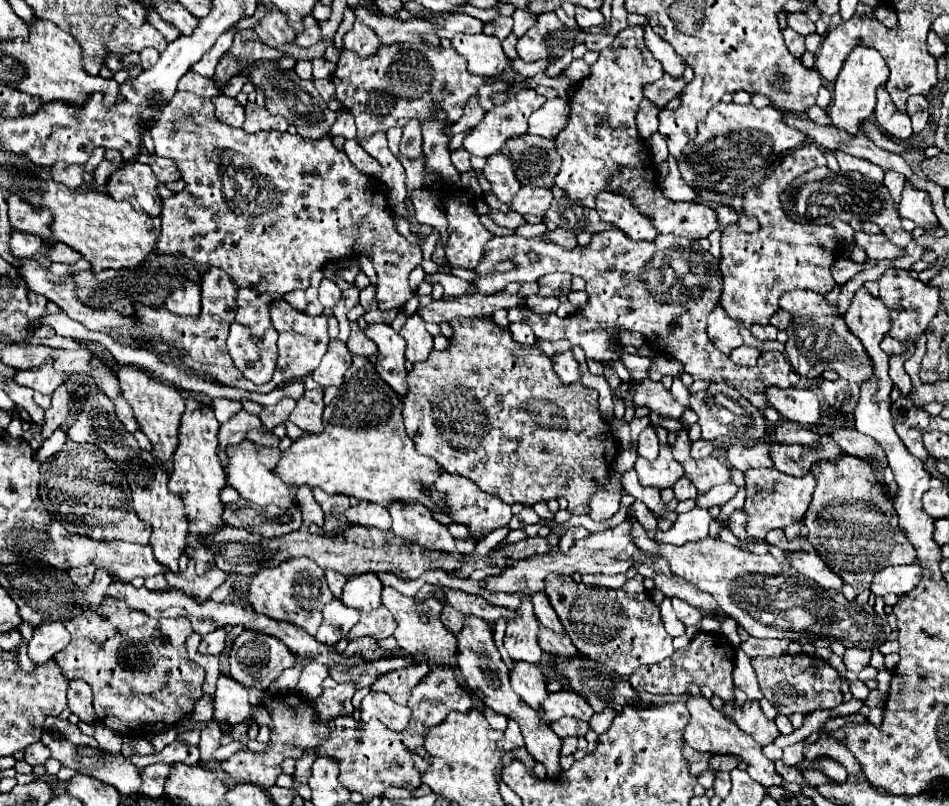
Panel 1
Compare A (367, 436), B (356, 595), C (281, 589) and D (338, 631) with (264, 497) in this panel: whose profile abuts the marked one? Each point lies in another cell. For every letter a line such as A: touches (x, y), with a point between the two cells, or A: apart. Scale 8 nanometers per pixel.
A: touches (277, 474)
B: apart
C: apart
D: apart

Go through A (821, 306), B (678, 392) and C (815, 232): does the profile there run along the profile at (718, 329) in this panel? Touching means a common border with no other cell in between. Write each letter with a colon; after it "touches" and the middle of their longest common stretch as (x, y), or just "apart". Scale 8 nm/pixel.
A: apart
B: apart
C: touches (727, 315)

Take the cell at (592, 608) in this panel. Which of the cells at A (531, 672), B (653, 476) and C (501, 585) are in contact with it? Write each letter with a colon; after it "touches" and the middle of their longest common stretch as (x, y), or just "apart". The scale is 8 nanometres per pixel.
A: apart
B: apart
C: touches (554, 575)

